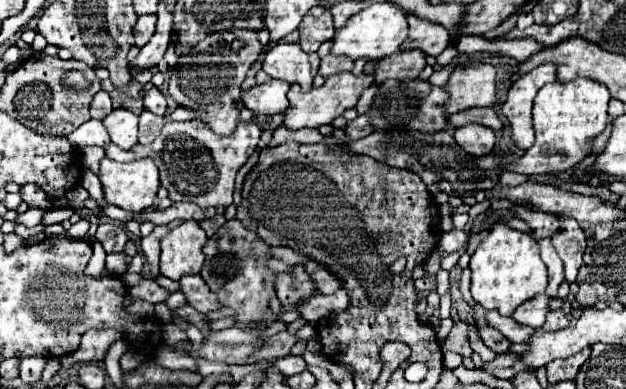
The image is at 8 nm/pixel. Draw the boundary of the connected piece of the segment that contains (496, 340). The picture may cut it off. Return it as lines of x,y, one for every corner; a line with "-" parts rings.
482,327
478,329
478,335
482,337
482,341
496,353
506,353
510,347
510,341
504,339
504,335
492,327

